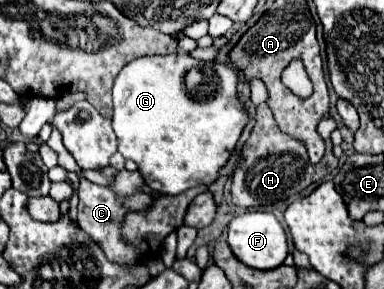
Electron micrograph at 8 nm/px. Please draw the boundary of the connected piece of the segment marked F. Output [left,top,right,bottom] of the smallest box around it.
[228,211,288,269]

